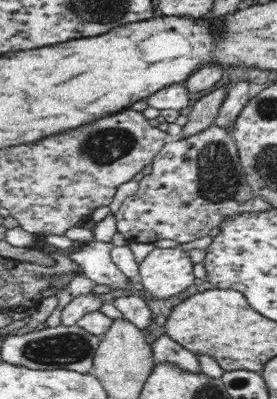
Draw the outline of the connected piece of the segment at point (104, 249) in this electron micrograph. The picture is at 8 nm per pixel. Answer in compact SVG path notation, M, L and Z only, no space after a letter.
M94 241L66 255L80 267L82 276L94 281L95 285L106 285L110 287L110 292L131 292L132 282L110 259L112 247L112 243Z

